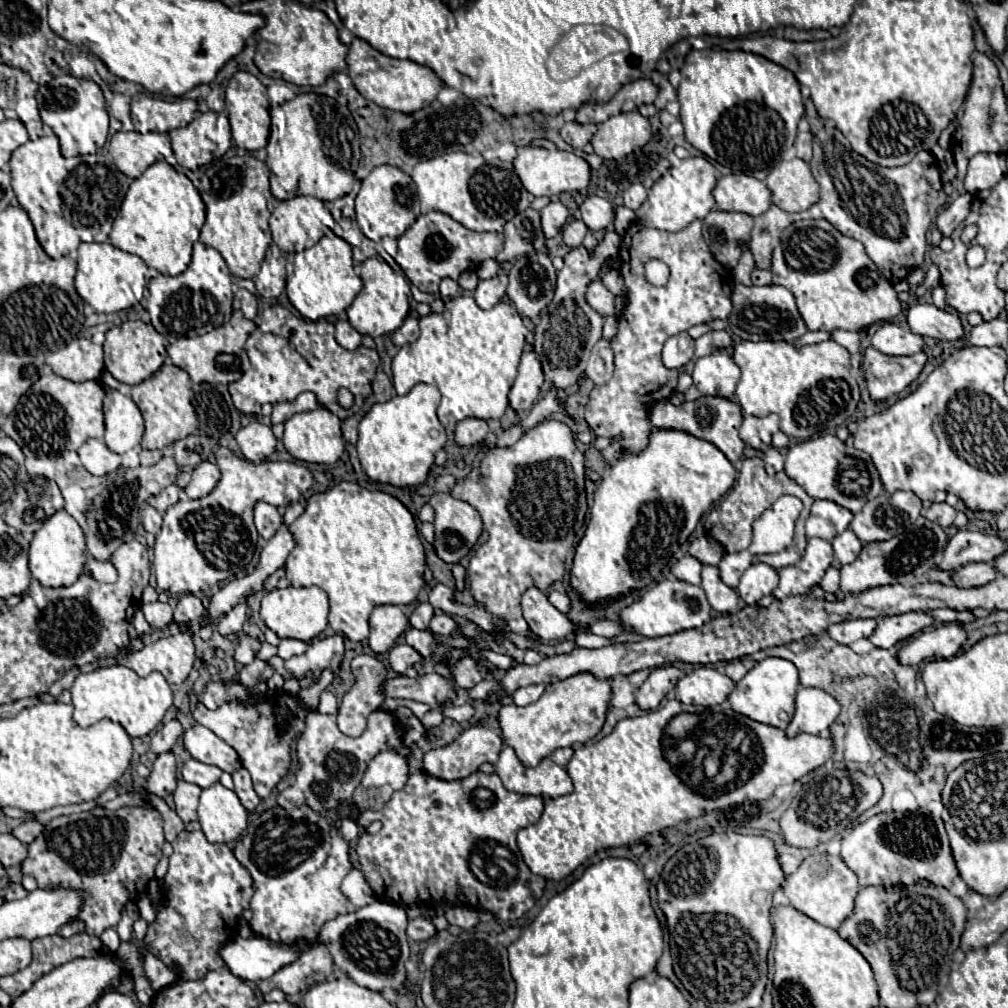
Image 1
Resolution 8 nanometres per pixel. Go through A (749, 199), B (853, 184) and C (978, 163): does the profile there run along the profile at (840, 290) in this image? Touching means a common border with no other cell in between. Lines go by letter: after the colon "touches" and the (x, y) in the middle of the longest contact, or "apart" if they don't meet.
A: apart
B: touches (863, 247)
C: apart

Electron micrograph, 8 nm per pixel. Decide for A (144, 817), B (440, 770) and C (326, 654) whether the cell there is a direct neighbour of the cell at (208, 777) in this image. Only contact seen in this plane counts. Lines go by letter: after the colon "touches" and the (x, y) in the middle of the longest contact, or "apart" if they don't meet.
A: apart
B: apart
C: apart

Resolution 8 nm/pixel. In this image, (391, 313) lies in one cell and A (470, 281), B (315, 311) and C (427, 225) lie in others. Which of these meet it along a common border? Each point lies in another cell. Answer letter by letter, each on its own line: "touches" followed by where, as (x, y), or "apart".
A: apart
B: touches (356, 295)
C: touches (406, 279)

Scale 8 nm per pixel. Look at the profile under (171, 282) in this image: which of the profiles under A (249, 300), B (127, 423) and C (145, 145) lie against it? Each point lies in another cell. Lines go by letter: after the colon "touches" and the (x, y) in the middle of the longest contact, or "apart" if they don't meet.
A: touches (232, 295)
B: apart
C: apart

